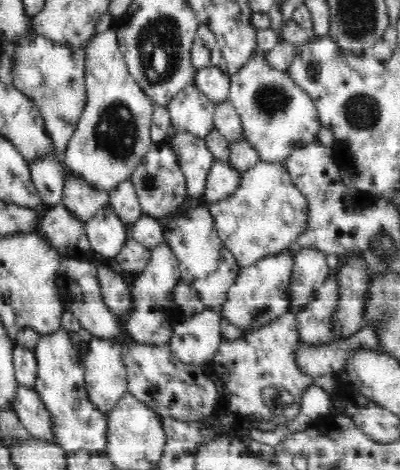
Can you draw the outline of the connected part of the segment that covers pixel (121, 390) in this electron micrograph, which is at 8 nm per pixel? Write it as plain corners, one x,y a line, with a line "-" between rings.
93,337
83,362
89,400
107,415
128,392
127,369
120,344
120,339
107,341

